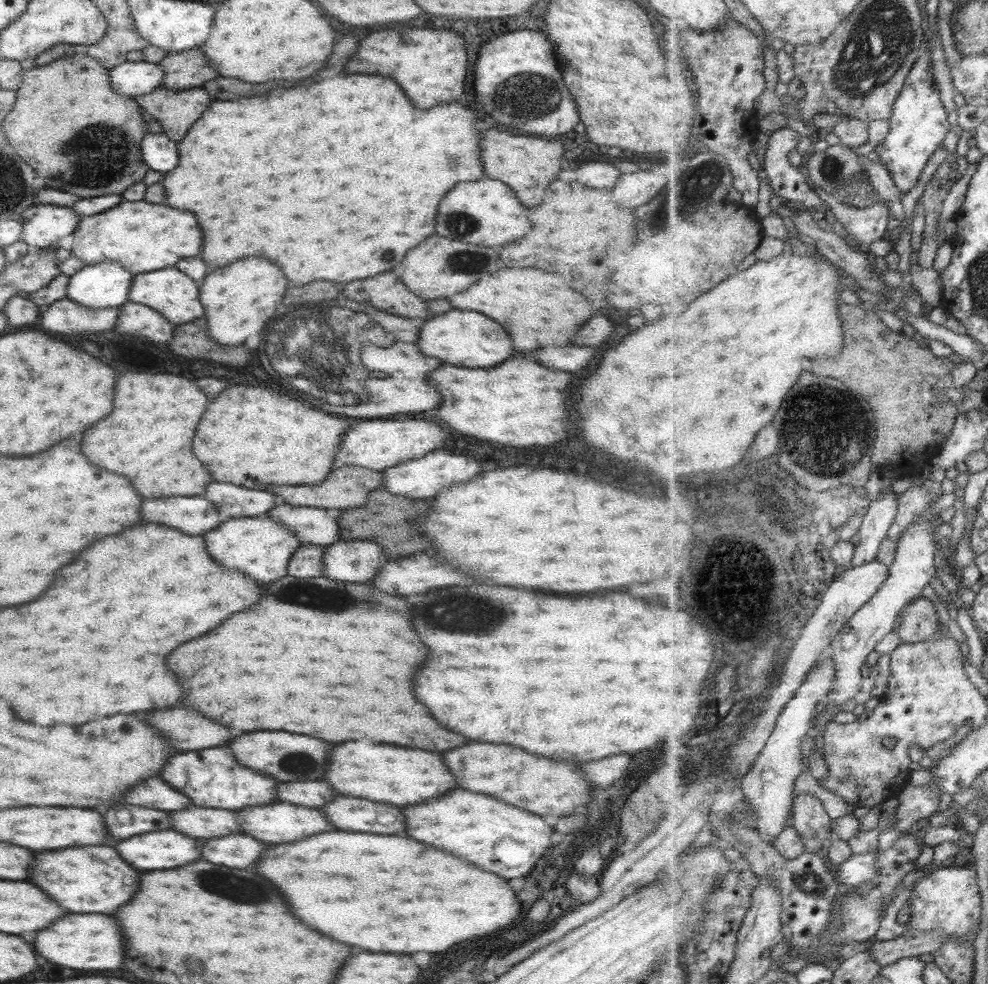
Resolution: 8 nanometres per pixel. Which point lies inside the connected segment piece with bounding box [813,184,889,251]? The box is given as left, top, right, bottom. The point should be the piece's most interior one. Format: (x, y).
(867, 225)

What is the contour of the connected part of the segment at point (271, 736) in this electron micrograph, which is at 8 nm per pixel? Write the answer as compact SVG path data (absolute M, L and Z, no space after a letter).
M251 732L241 734L229 740L227 748L235 762L249 770L261 772L263 776L276 782L303 782L319 780L325 770L325 754L331 744L325 744L317 738L307 738L301 734L285 734L285 732Z

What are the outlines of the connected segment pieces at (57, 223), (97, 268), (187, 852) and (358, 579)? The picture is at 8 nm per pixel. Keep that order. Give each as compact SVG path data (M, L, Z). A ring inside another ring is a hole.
M32 204L20 214L19 241L30 249L53 249L58 238L73 234L79 219L70 208Z
M118 262L84 265L68 278L64 296L90 310L115 308L127 301L132 276Z
M173 830L147 832L115 844L121 860L137 870L167 870L199 858L195 840Z
M337 540L324 546L320 576L337 582L363 584L373 578L386 560L382 548L374 542Z

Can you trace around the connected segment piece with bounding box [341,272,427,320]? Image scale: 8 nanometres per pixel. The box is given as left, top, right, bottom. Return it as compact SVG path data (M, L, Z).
M381 272L373 278L363 278L357 282L347 282L341 290L343 298L365 302L377 310L403 318L427 318L425 302L409 292L399 278Z

